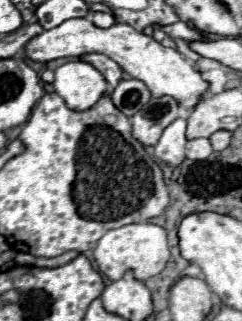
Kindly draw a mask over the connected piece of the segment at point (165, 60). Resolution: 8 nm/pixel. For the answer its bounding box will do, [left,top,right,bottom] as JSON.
[24,17,208,109]

